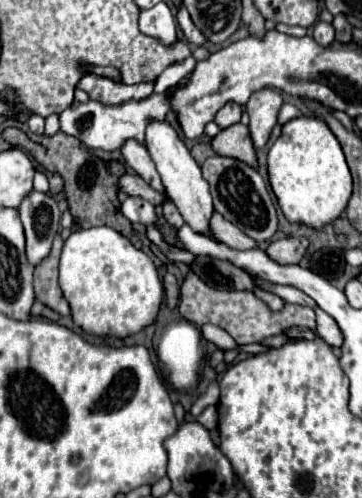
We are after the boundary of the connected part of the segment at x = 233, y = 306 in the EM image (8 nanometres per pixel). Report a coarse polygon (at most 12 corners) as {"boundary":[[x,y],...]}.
{"boundary":[[193,270],[179,312],[221,326],[237,344],[291,326],[315,330],[313,308],[271,312],[253,292],[209,288]]}

